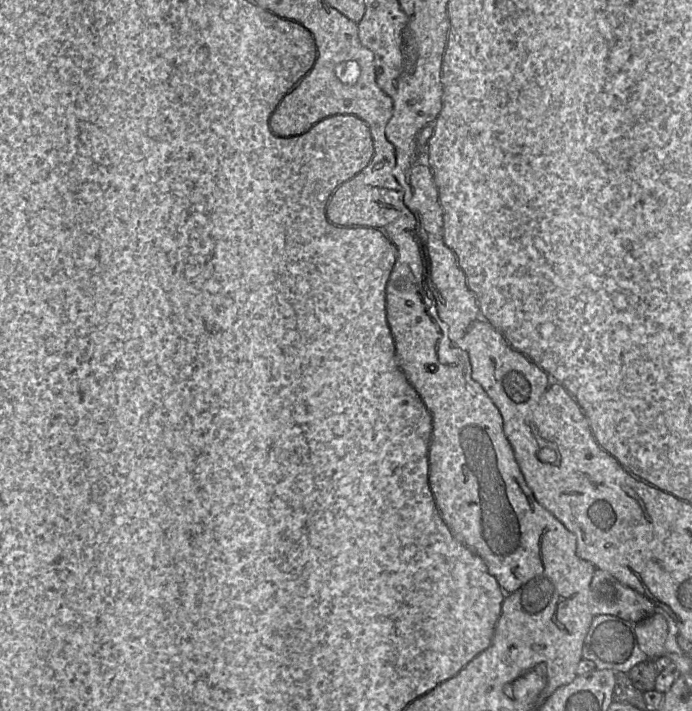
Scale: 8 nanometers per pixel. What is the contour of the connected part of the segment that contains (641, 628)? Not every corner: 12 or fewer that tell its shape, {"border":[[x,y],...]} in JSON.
{"border":[[655,613],[637,623],[640,649],[664,656],[668,623]]}

